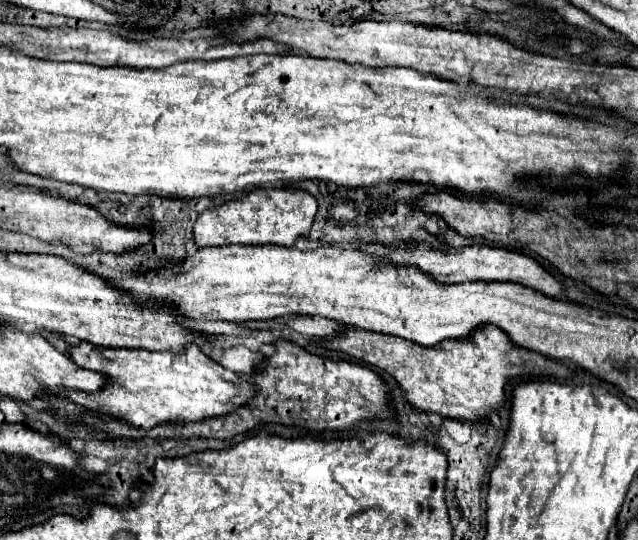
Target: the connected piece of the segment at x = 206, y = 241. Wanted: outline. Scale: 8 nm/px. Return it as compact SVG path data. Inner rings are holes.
M293 187L256 190L244 198L204 210L194 224L194 242L198 248L222 244L282 244L294 246L300 236L308 236L316 216L316 198Z

